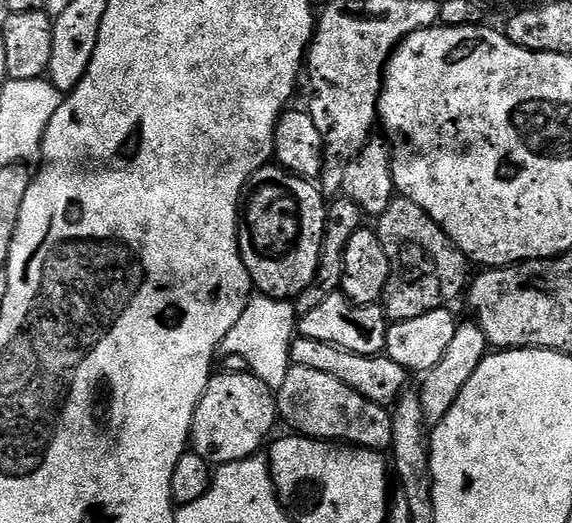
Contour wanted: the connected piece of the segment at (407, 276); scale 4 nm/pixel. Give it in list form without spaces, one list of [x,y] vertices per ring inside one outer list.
[[[393,198],[390,206],[386,206],[386,210],[378,217],[378,224],[380,243],[394,265],[382,297],[384,314],[389,321],[418,318],[418,314],[451,305],[451,300],[460,291],[460,295],[465,291],[470,280],[468,257],[413,200]]]

